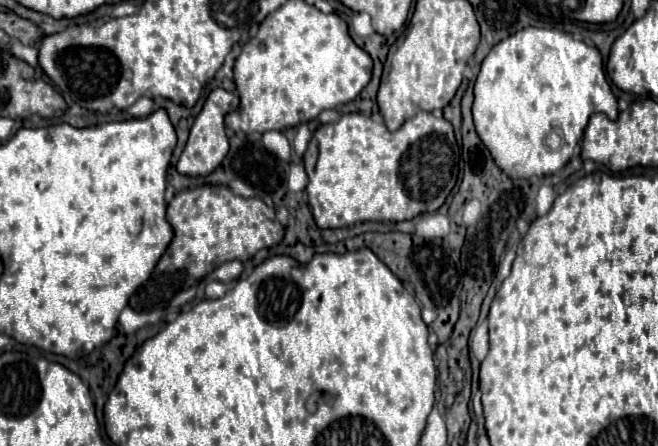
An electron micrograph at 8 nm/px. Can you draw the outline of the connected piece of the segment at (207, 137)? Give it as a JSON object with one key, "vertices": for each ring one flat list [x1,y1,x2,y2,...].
{"vertices":[[214,88,200,114,196,116,192,128,190,128,190,136,188,136,188,142,186,142,186,148,176,164,176,170,180,174,188,174,188,176,206,176,210,174,216,166,220,166,220,162,224,160,224,156,228,154,228,138,226,138,226,132,224,132,224,116,232,110,236,110,240,104,238,96,234,92,228,92,224,88]]}

